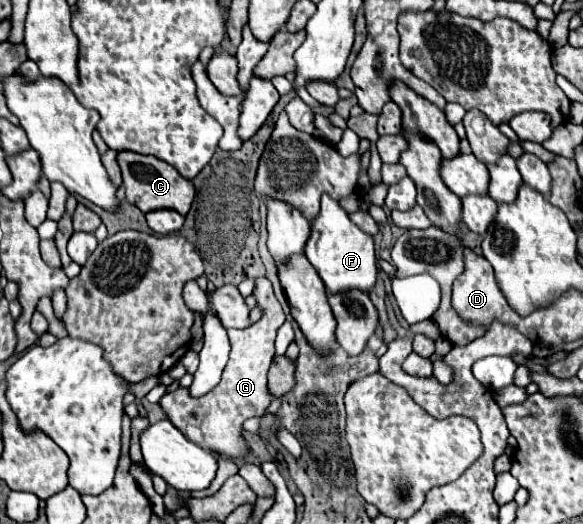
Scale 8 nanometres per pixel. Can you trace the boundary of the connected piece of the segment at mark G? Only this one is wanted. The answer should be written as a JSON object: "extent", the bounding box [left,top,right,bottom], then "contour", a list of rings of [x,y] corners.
{"extent":[161,277,285,457],"contour":[[[261,277],[257,279],[257,287],[255,287],[255,299],[257,303],[265,309],[261,321],[253,323],[251,327],[239,331],[239,329],[229,329],[227,335],[231,339],[231,357],[229,363],[223,371],[221,383],[207,393],[205,397],[191,397],[187,393],[187,389],[177,389],[173,393],[167,393],[161,397],[161,407],[167,415],[167,419],[193,443],[227,455],[227,457],[235,457],[235,455],[243,455],[247,453],[247,443],[241,437],[241,425],[249,419],[249,417],[261,417],[269,403],[271,403],[271,395],[267,391],[267,371],[269,365],[273,361],[275,355],[275,335],[277,329],[285,323],[285,315],[283,309],[279,305],[279,301],[273,295],[273,287],[271,283]]]}

